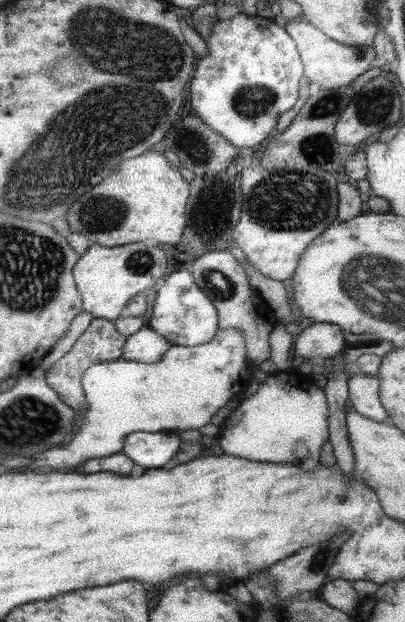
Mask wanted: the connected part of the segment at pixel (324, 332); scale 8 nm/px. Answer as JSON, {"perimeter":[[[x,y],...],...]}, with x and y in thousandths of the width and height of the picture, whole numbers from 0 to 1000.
{"perimeter":[[[805,519],[748,521],[746,532],[731,539],[721,556],[726,569],[753,580],[773,572],[807,579],[857,558],[842,531],[825,521]]]}

